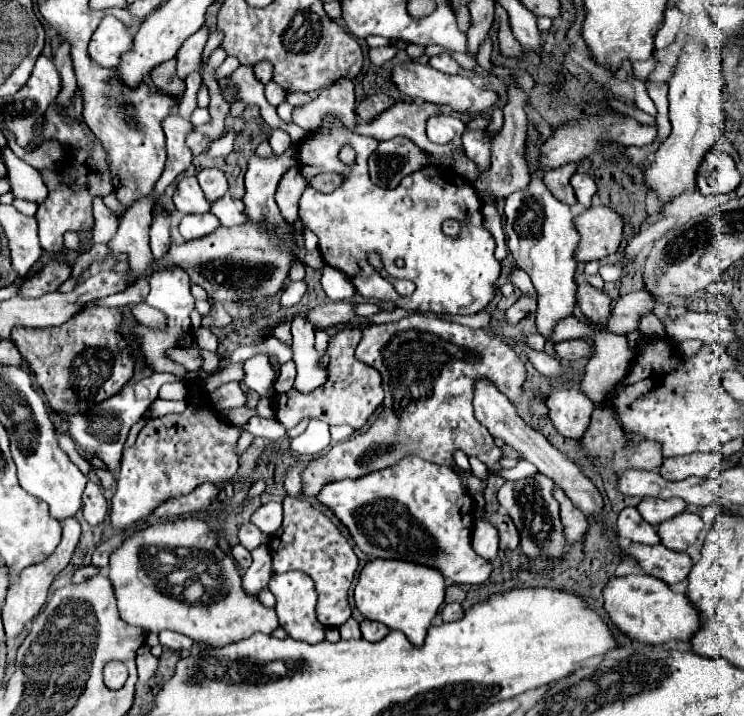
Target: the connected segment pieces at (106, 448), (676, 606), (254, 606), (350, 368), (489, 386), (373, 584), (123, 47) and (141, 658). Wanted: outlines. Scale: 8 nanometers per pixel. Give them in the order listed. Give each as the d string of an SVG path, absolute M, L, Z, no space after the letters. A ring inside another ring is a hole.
M153 373L137 383L125 385L115 397L111 397L109 401L103 401L97 405L97 417L93 415L83 415L83 413L75 413L69 417L69 433L73 437L75 443L79 443L79 447L93 455L97 453L97 457L105 463L107 471L115 473L119 469L119 459L121 459L121 451L123 451L123 443L125 437L131 429L133 423L137 423L141 419L141 415L145 413L145 409L149 407L149 403L153 399L157 399L157 391L163 383L167 381L177 381L173 375L169 373Z
M627 575L627 577L611 577L603 587L605 609L611 621L627 633L631 639L661 645L671 639L689 641L689 637L699 629L699 613L689 603L687 595L675 593L657 577L651 575Z
M197 519L159 521L155 527L135 531L111 553L109 579L121 617L145 631L171 629L195 641L225 647L253 633L273 633L279 627L275 609L263 607L241 589L235 561L219 549L215 535ZM199 589L205 603L197 599Z
M339 329L329 339L329 381L321 385L321 389L315 389L309 395L297 393L297 389L289 389L283 395L275 395L275 419L285 427L293 429L303 417L323 419L329 425L351 425L353 429L361 429L369 415L383 403L383 387L381 387L381 375L373 367L361 363L355 357L355 347L361 341L363 333L361 329Z
M479 381L475 387L475 397L473 397L473 407L475 407L475 417L489 429L493 437L501 437L507 445L511 445L515 451L521 453L523 459L531 461L543 475L551 477L557 487L561 487L567 497L589 517L599 517L603 509L603 497L597 491L597 487L579 471L579 467L569 461L559 449L555 449L537 429L527 425L515 411L515 407L509 403L509 399L489 381Z
M371 559L359 573L353 597L357 609L365 617L365 621L361 621L363 639L379 641L389 633L389 629L399 629L409 637L411 643L423 645L431 619L435 617L445 597L445 577L443 573L437 573L435 569L417 565L413 561Z
M107 15L89 43L89 55L103 67L115 67L123 53L127 53L133 45L131 29L113 15Z
M149 645L139 649L137 667L139 667L139 683L141 685L145 685L157 673L157 659L151 655L151 647Z

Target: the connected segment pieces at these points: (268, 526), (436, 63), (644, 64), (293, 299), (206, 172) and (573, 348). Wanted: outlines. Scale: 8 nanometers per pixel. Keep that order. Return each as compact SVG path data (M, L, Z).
M269 501L251 515L251 523L265 535L275 533L281 527L281 521L283 521L283 509L279 501Z
M435 55L435 57L429 59L429 65L431 65L433 69L437 69L437 71L451 73L451 75L455 75L455 73L461 71L459 63L457 63L453 57L449 57L449 55Z
M653 57L647 59L647 61L633 61L633 71L631 71L631 77L633 79L639 79L643 81L651 71L653 71Z
M301 279L301 281L291 281L291 283L285 287L283 295L281 295L281 307L291 307L291 305L299 303L301 297L305 295L305 291L307 291L305 279Z
M203 169L203 171L199 171L197 181L199 181L205 197L211 203L227 193L227 179L221 169Z
M569 339L569 341L555 343L555 351L563 361L579 361L589 357L591 345L585 339Z

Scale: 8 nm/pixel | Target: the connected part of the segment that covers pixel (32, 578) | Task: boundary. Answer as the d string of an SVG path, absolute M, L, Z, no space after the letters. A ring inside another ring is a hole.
M77 519L63 521L61 543L57 545L55 553L49 559L45 559L43 563L37 563L37 565L31 565L31 567L23 569L21 571L21 577L15 583L11 583L11 587L7 591L7 601L3 605L3 625L5 625L7 639L19 637L21 631L23 631L23 627L27 625L27 621L31 621L39 613L39 609L45 603L47 589L53 583L55 575L59 571L63 571L67 567L67 563L71 561L71 555L73 555L73 551L76 550L77 544L79 543L79 535L81 535L81 527L79 527L79 521Z

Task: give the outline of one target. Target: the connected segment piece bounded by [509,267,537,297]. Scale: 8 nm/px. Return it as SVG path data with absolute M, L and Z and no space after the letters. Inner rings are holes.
M513 267L513 271L509 273L509 281L511 281L513 285L517 285L521 291L529 293L531 297L537 297L537 293L535 293L535 289L533 289L533 283L531 283L529 275L527 275L521 267Z

